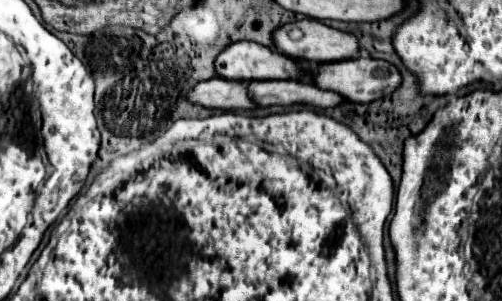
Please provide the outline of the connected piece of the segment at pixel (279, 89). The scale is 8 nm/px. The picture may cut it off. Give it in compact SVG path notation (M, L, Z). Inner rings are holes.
M284 79L284 81L248 81L246 83L248 97L260 105L294 105L294 103L308 103L314 107L334 107L340 103L342 97L334 95L332 91L322 91L306 81Z

